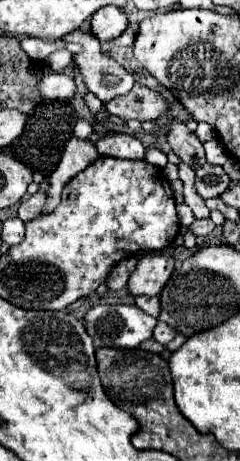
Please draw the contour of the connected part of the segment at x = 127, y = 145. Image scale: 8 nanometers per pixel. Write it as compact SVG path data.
M116 133L96 143L100 155L104 157L118 157L118 159L144 159L146 147L136 135Z

